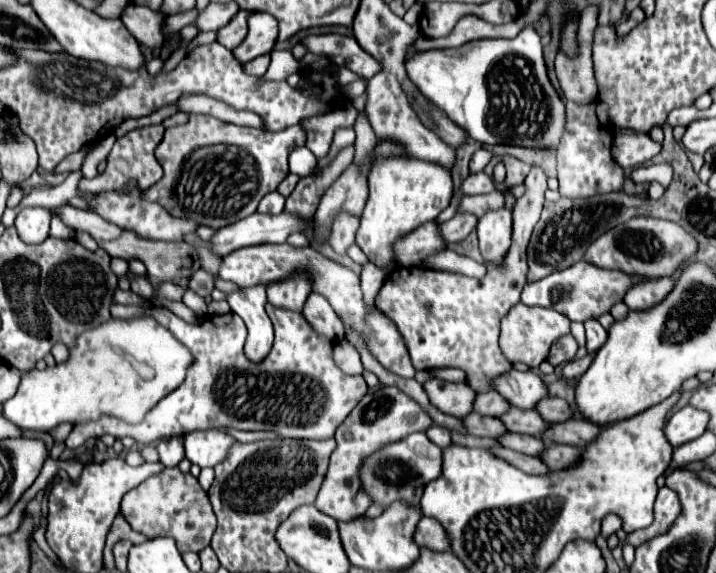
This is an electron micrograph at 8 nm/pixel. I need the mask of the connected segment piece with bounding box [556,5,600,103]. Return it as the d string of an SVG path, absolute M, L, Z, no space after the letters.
M594 5L582 11L580 29L578 29L580 55L576 59L568 59L560 53L556 57L556 75L566 101L592 103L598 95L594 73L592 73L592 33L596 29L598 13L600 9Z

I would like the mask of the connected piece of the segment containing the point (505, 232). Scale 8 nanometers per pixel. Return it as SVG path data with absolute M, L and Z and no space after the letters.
M504 207L500 211L490 211L478 221L478 243L484 263L500 267L512 243L512 215Z

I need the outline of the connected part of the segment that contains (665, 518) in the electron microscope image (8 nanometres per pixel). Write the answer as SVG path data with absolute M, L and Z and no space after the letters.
M666 487L660 489L656 503L654 503L654 523L646 529L630 533L626 543L632 543L638 547L640 543L644 543L648 539L666 533L678 515L680 515L680 501L678 501L676 493L672 489L666 489Z

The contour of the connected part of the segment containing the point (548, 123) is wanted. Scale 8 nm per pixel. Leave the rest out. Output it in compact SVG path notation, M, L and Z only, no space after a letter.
M526 25L514 39L480 39L454 49L432 49L406 53L406 75L424 97L440 105L448 117L460 125L472 139L484 145L522 145L522 147L556 147L564 131L564 101L554 91L542 55L542 43L532 25Z

